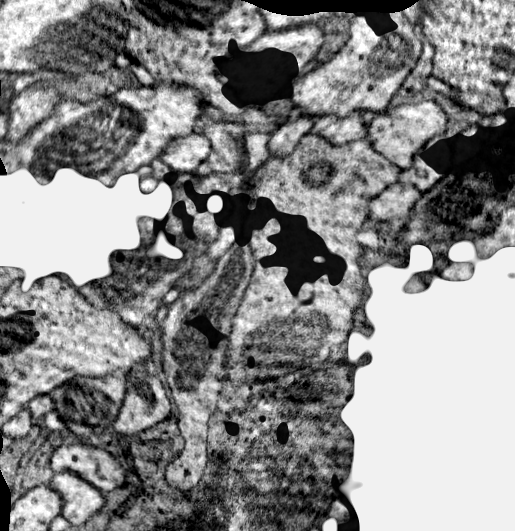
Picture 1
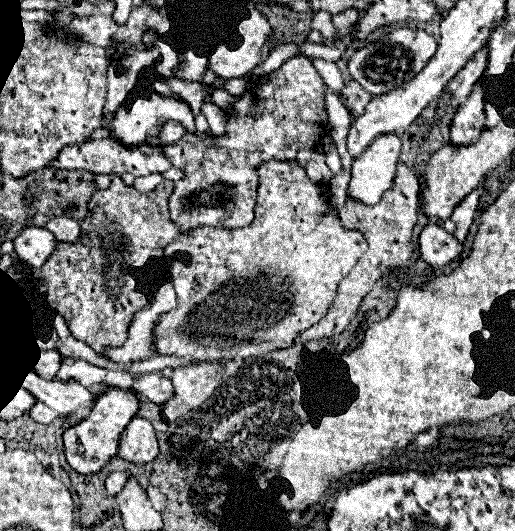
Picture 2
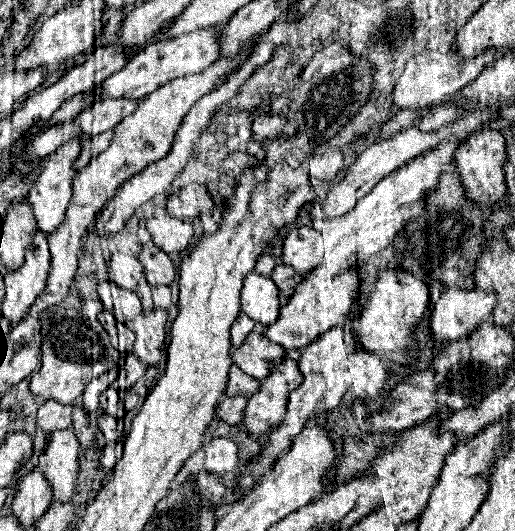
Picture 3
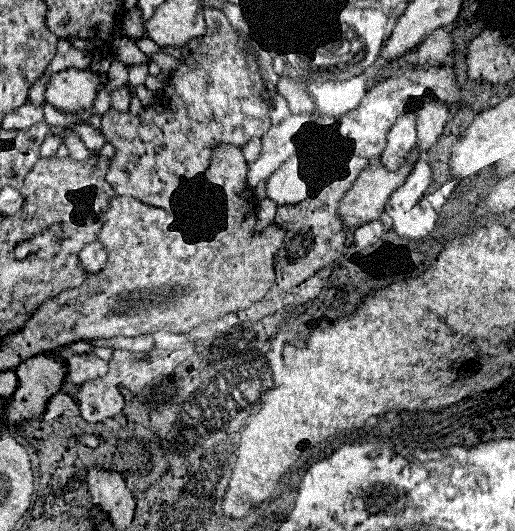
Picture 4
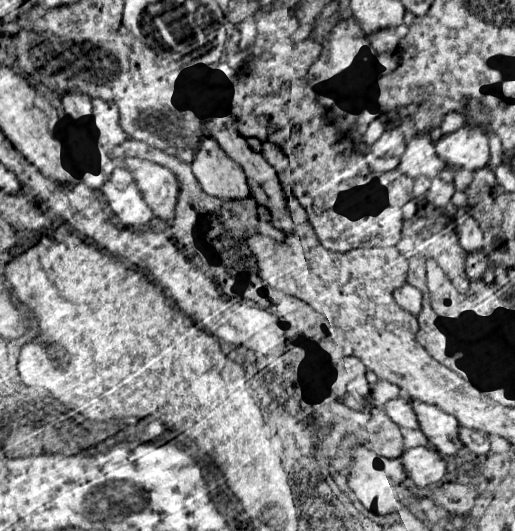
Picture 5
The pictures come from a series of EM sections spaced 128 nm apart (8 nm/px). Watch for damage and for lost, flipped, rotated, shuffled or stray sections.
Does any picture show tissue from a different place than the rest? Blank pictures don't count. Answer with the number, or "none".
3

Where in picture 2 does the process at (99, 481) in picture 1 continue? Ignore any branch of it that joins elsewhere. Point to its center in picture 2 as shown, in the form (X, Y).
(138, 444)

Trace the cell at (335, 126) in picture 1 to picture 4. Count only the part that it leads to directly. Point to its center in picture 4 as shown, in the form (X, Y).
(219, 96)

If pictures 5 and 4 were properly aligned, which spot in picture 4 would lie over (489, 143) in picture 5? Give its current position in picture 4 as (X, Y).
(36, 90)

